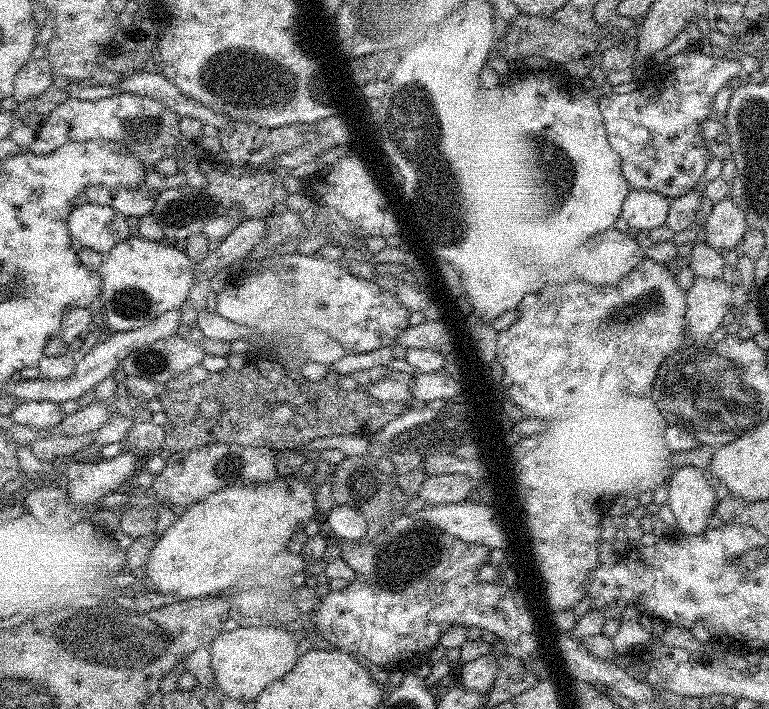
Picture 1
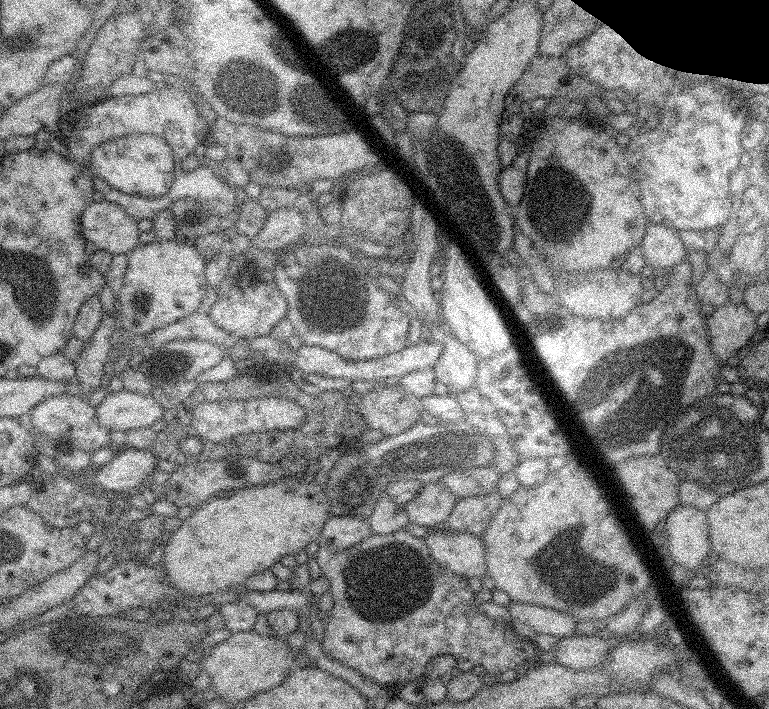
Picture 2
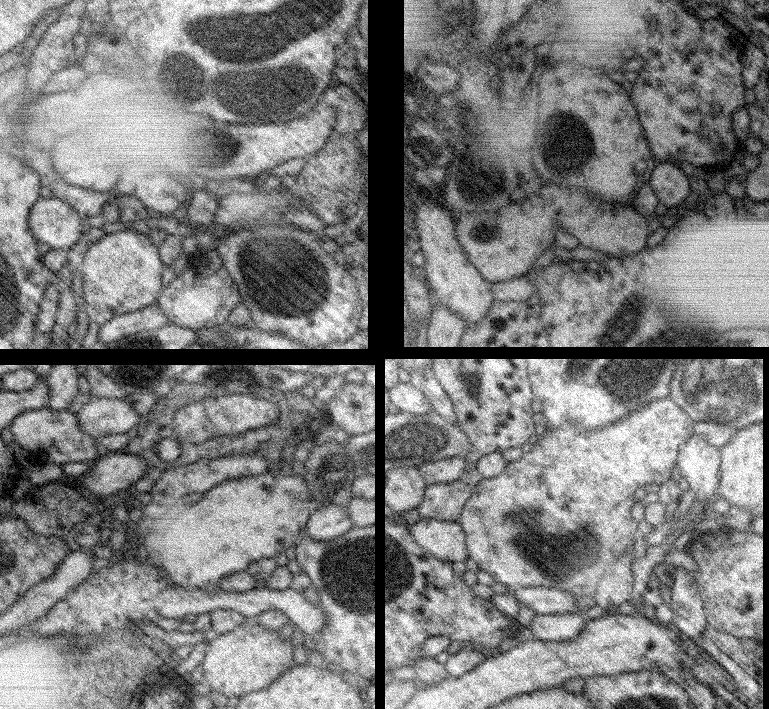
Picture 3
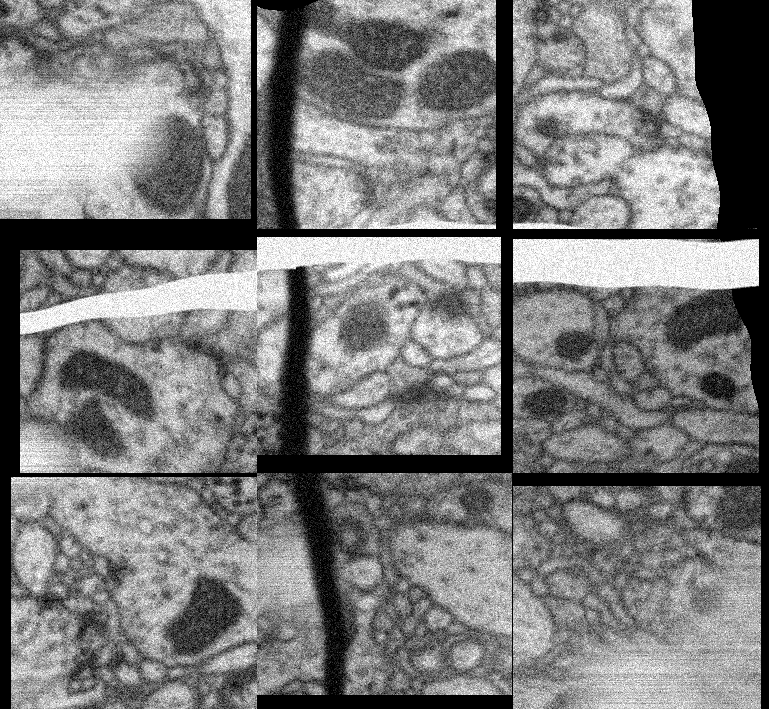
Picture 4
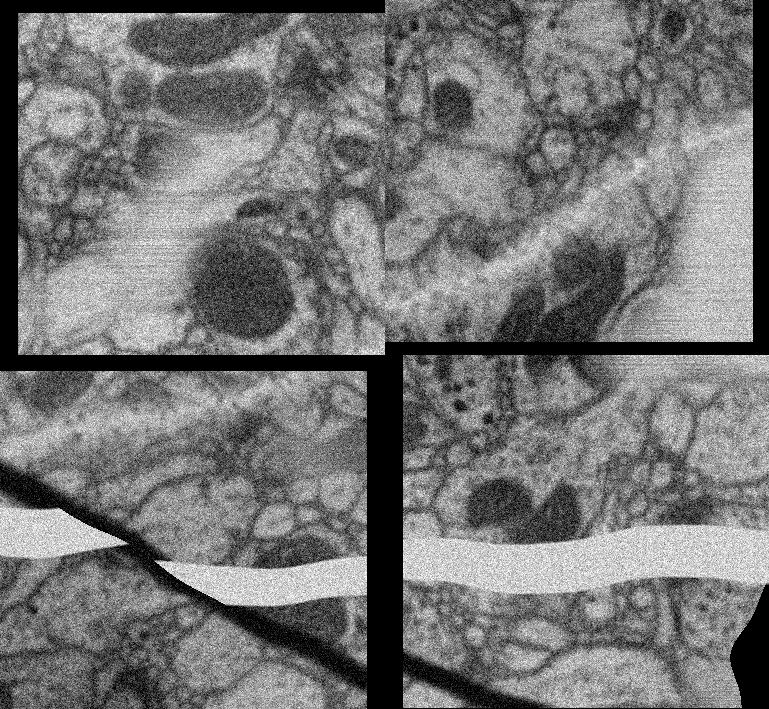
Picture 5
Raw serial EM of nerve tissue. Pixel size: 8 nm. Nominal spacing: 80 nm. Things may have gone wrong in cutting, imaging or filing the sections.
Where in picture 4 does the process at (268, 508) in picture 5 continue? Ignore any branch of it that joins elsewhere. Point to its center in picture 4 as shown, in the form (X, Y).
(364, 572)

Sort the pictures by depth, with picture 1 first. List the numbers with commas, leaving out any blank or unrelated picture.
1, 4, 2, 3, 5

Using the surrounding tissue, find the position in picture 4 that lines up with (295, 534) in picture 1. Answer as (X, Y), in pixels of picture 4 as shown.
(419, 585)

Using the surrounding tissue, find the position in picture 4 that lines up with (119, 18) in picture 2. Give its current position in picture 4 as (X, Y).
(599, 16)

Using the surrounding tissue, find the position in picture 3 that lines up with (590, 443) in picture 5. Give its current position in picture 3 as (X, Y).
(616, 468)

